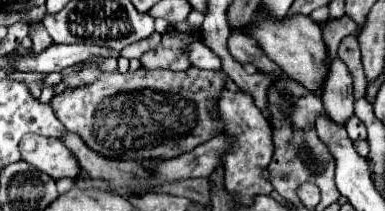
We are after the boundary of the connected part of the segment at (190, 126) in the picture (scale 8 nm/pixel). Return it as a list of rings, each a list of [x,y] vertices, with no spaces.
[[[189,67],[187,71],[175,73],[165,69],[145,69],[139,71],[111,71],[103,73],[91,85],[81,85],[75,89],[63,89],[59,97],[51,99],[55,115],[67,127],[69,133],[79,135],[89,149],[95,153],[117,159],[117,161],[151,161],[151,159],[171,159],[185,151],[193,151],[197,145],[209,141],[213,135],[223,131],[223,121],[213,119],[209,113],[213,111],[213,103],[225,87],[225,73],[221,71],[201,71],[197,67]]]

